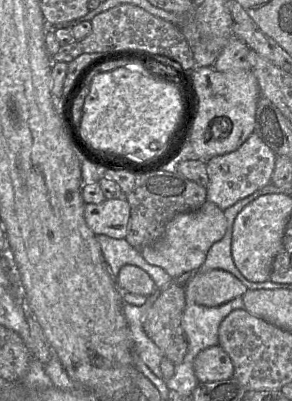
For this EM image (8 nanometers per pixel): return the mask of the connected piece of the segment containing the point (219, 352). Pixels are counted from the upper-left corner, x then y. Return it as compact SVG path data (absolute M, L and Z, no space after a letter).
M218 344L203 349L194 360L199 382L207 383L233 378L234 366L227 352Z

